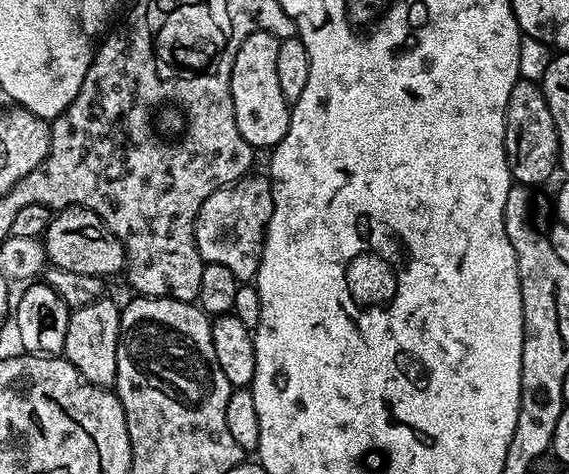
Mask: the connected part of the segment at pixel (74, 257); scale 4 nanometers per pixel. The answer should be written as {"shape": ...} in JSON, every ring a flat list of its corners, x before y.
{"shape":[[80,205,59,209,51,216,44,234,44,244,49,264,56,269,106,279,109,273,121,274,126,268,126,248,118,236,92,210,83,209]]}

